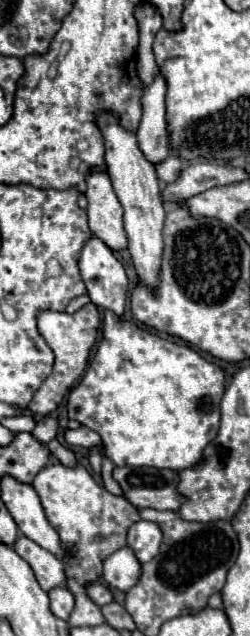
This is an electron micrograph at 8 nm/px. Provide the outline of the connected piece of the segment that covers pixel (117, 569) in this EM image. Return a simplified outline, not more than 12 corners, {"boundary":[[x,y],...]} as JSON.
{"boundary":[[121,548],[103,562],[103,582],[129,592],[141,576],[133,550]]}

